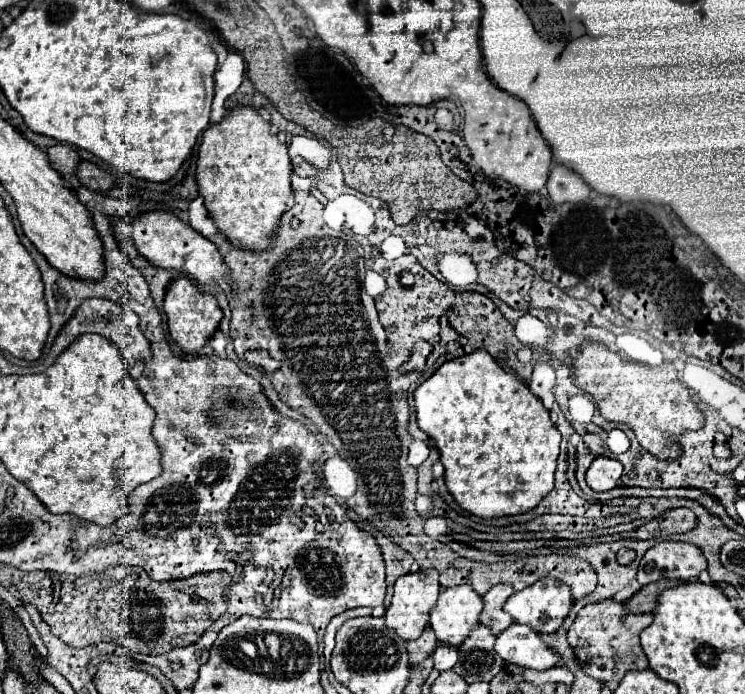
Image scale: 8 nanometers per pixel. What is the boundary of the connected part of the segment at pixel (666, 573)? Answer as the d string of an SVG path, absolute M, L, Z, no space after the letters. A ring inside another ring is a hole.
M659 541L643 555L637 569L637 581L641 585L659 579L693 581L703 569L707 569L707 561L693 543Z

